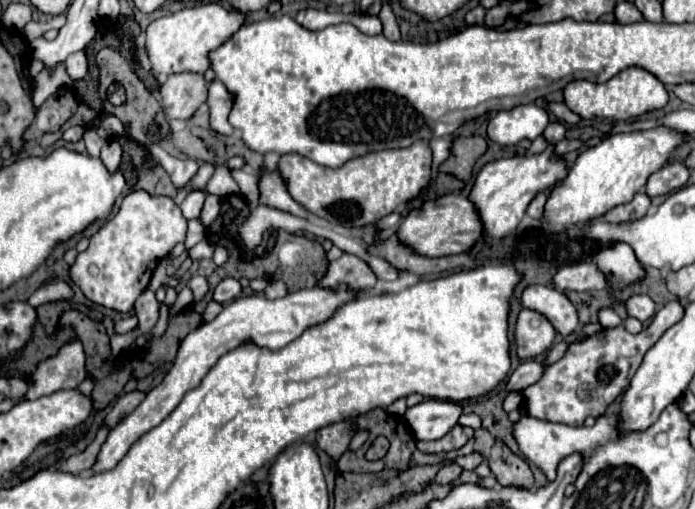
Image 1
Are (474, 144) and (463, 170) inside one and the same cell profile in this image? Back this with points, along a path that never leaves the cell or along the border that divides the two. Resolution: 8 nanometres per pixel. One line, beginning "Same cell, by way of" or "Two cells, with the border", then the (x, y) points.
Same cell, by way of (464, 157)

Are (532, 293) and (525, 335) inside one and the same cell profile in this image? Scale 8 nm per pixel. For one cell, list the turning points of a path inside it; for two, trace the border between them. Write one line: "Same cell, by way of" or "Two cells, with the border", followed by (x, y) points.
Two cells, with the border (523, 309), (535, 310), (543, 314), (556, 329), (559, 337)

